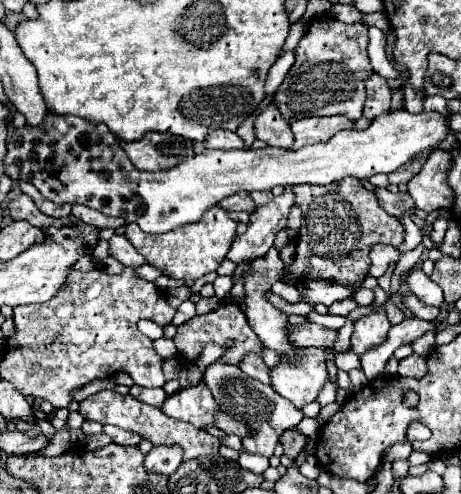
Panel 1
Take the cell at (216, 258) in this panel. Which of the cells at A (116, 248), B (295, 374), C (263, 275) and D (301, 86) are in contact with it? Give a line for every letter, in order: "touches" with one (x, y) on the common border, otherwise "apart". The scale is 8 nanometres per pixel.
A: touches (135, 248)
B: apart
C: apart
D: apart

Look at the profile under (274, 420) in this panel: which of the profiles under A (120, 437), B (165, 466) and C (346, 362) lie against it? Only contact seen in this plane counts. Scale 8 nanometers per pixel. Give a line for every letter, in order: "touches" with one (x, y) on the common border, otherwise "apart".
A: apart
B: apart
C: apart

